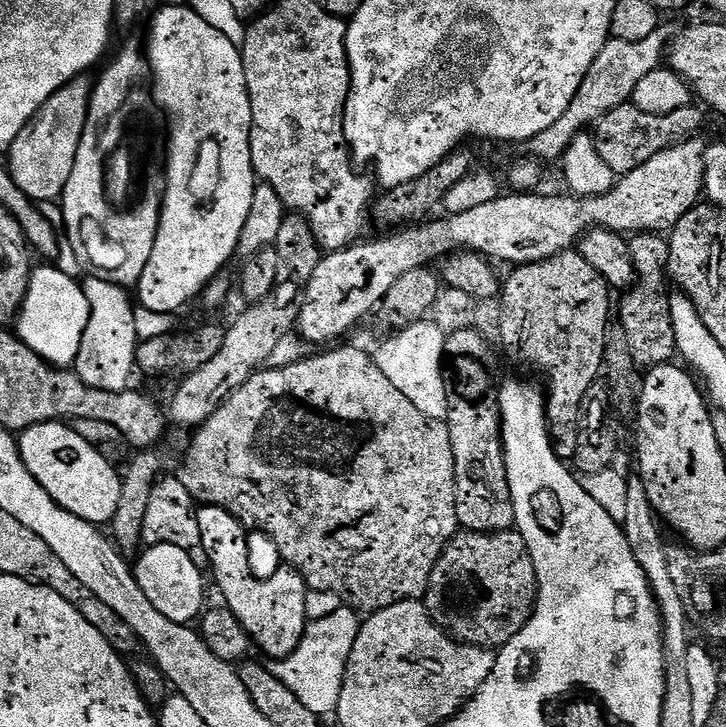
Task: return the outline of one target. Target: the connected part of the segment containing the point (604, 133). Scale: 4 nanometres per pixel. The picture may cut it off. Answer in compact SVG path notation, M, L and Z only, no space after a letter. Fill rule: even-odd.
M631 102L618 106L607 112L600 123L595 125L598 154L602 154L602 162L606 162L606 166L610 166L614 173L638 170L638 166L642 166L642 162L650 162L654 154L662 154L662 150L671 148L673 144L695 137L699 133L696 131L704 124L704 116L699 110L699 107L689 106L674 110L674 114L646 114Z

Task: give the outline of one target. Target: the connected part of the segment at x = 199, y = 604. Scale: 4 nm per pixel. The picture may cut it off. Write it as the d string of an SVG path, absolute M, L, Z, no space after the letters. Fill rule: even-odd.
M154 544L145 547L136 558L136 581L138 586L142 586L142 594L150 598L158 614L166 614L170 622L191 625L205 611L204 576L200 573L203 571L201 565L196 564L194 558L190 558L190 554L186 554L186 550L173 544Z

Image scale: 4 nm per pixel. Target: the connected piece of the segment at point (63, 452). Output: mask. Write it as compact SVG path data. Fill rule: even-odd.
M64 422L30 426L19 433L20 457L34 474L38 486L70 514L97 526L111 525L118 510L121 473L117 465L106 462L86 438L78 438L75 427ZM117 472L117 473L116 473Z

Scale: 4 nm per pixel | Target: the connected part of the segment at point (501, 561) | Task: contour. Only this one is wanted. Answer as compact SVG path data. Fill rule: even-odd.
M515 530L506 532L466 532L457 531L444 547L430 574L428 592L422 597L430 618L441 630L447 632L461 644L477 644L479 648L499 649L508 643L514 634L526 626L536 606L536 571L530 558L530 550L520 533Z

